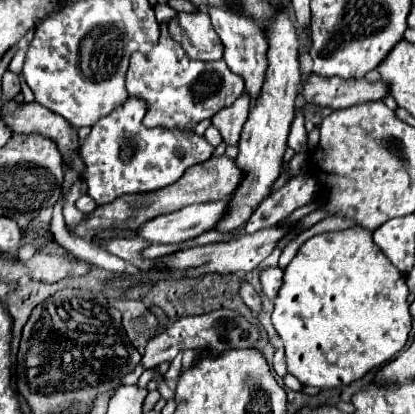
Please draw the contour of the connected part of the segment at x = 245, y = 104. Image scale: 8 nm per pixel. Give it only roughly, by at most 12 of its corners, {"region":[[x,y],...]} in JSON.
{"region":[[244,93],[234,105],[220,109],[212,125],[222,141],[238,145],[248,119],[250,101]]}

